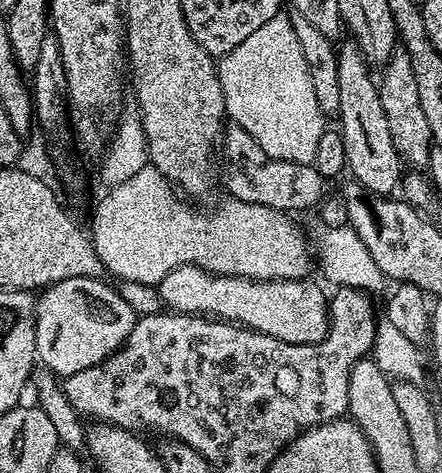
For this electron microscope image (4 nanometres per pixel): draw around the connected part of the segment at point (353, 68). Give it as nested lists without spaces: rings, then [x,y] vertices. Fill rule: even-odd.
[[[351,41],[341,42],[336,55],[340,88],[338,130],[346,145],[347,174],[366,190],[385,197],[391,196],[402,183],[402,160],[398,149],[394,149],[394,137],[390,137],[390,125],[382,109],[380,88],[374,75],[372,79],[373,68],[364,59],[358,45]]]

